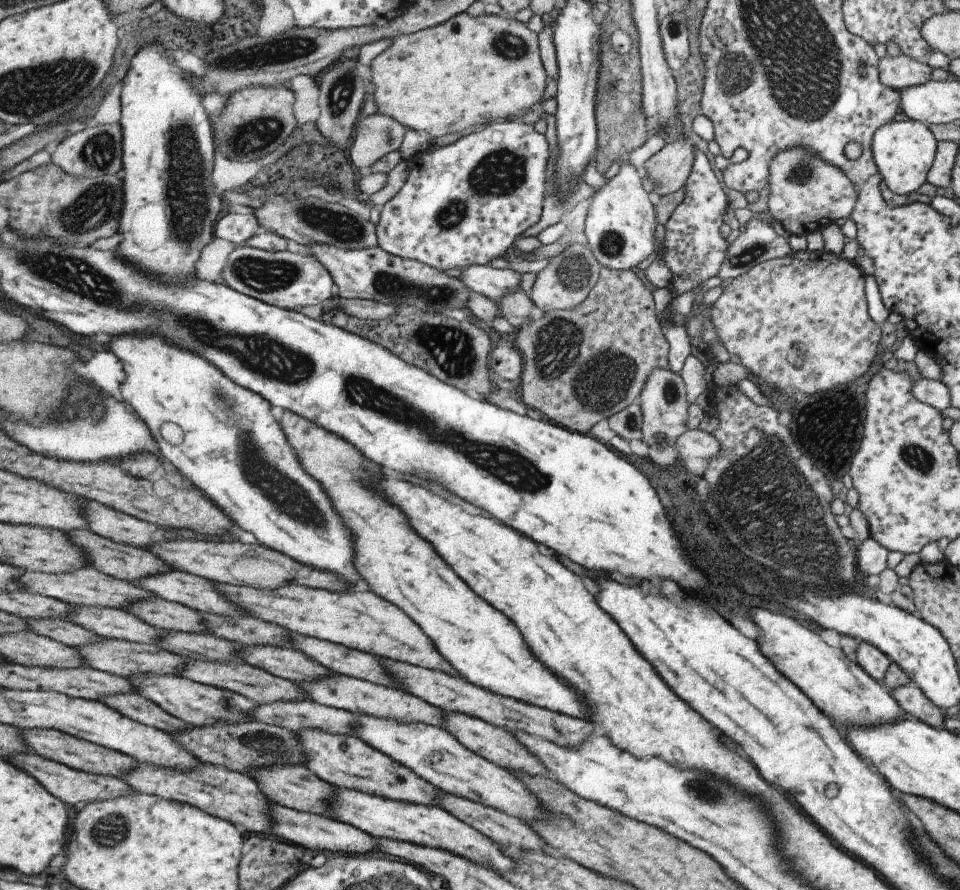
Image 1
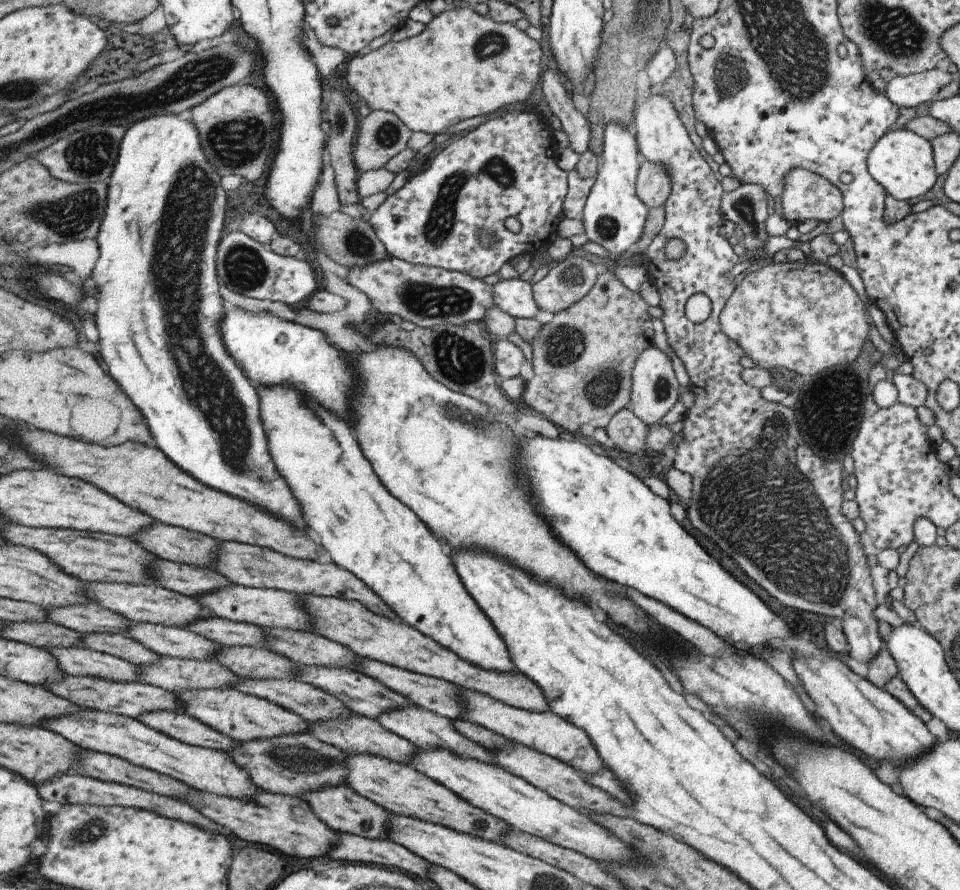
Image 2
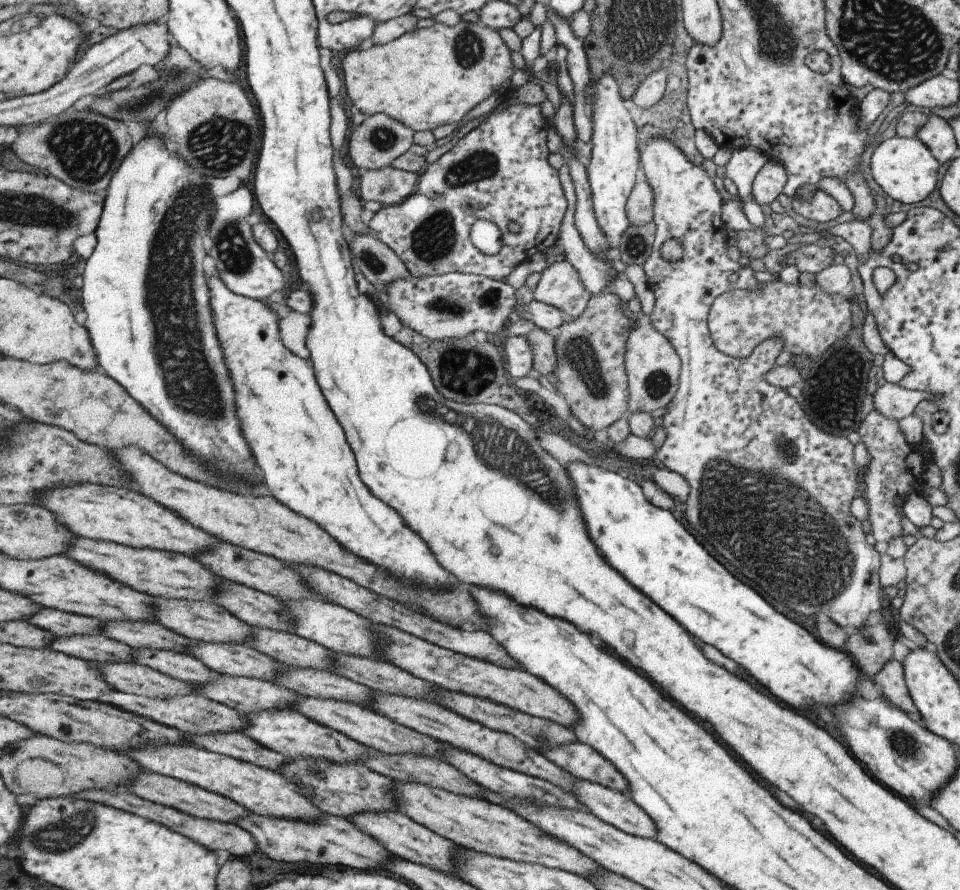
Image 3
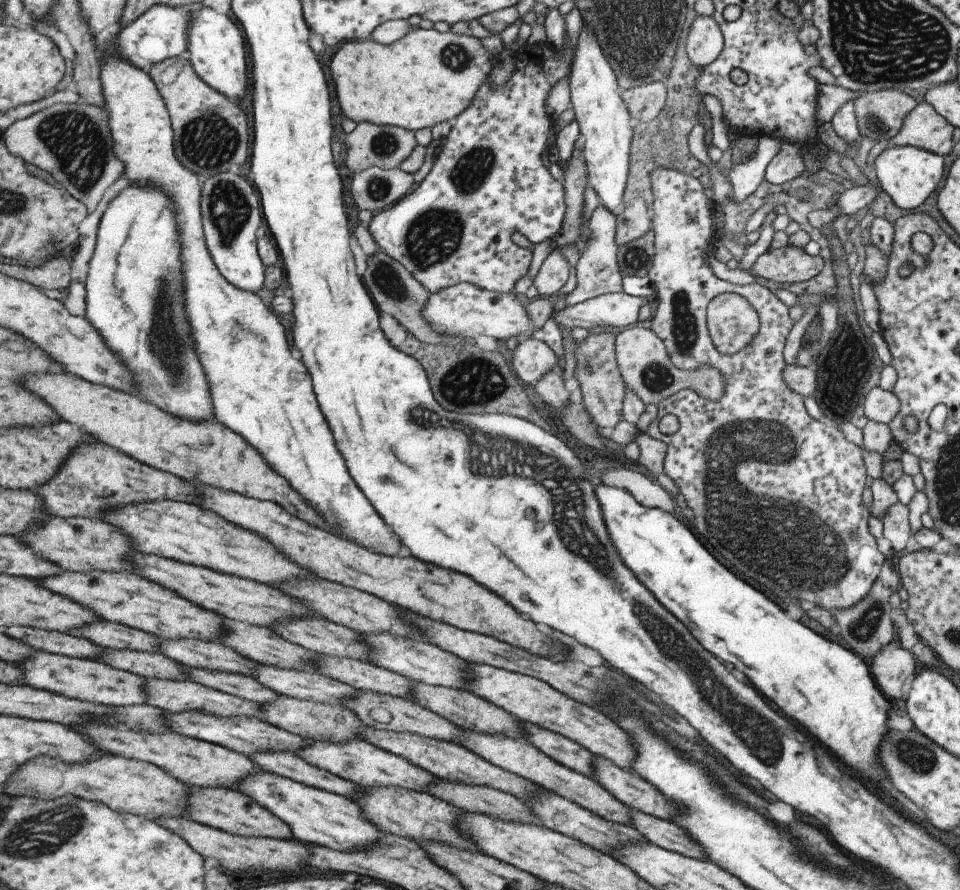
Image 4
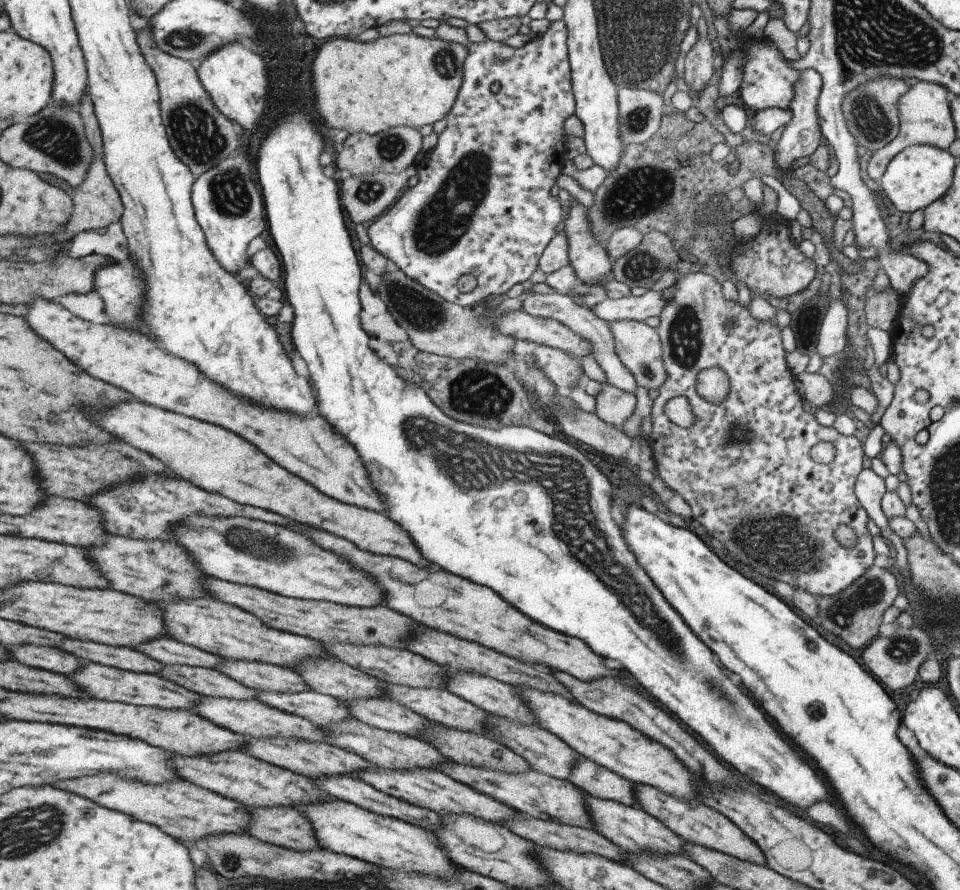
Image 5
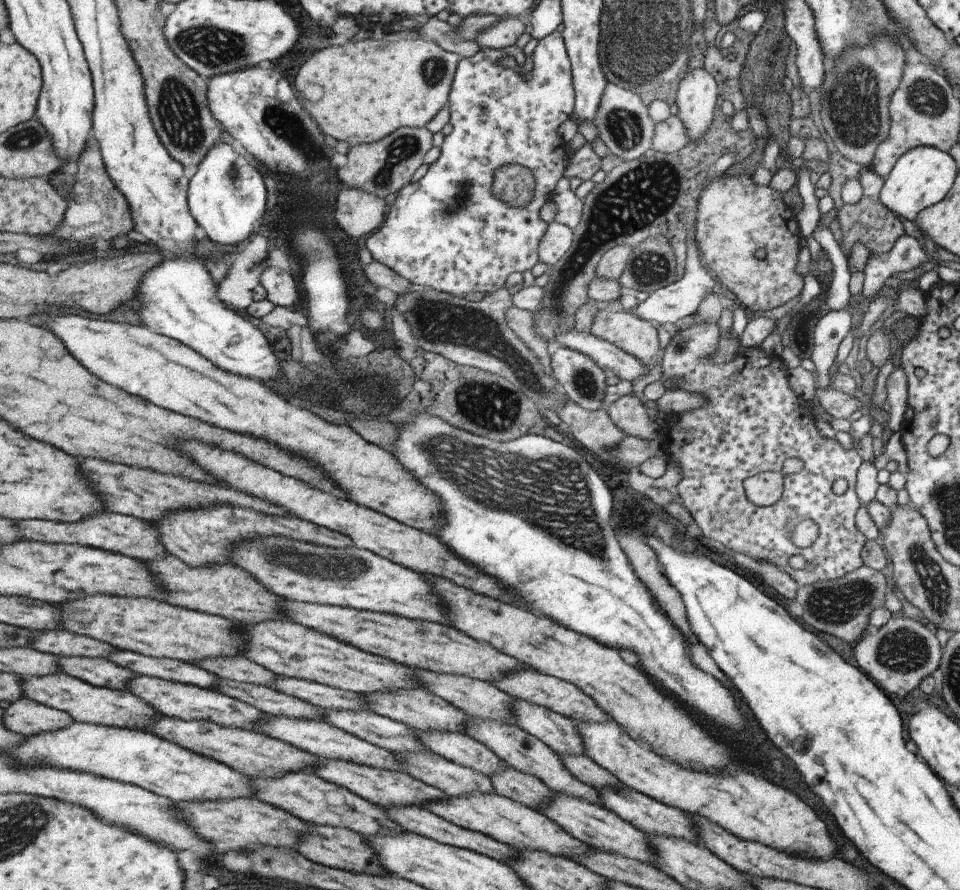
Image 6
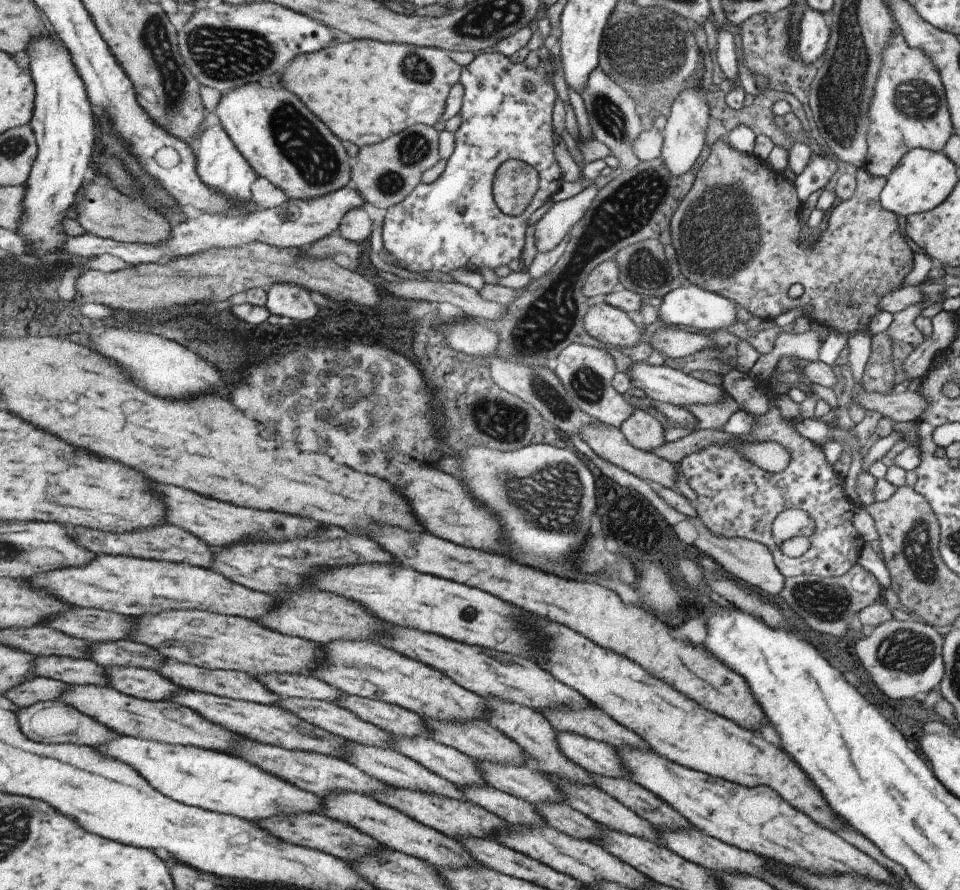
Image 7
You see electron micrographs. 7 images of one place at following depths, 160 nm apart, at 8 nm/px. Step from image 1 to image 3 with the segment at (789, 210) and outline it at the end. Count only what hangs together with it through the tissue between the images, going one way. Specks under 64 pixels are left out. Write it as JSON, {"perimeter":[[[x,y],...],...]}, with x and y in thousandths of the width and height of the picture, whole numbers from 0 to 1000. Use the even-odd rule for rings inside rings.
{"perimeter":[[[851,212],[844,226],[833,226],[826,222],[824,233],[827,238],[841,245],[846,251],[858,251],[868,247],[876,240],[876,231],[866,220]]]}

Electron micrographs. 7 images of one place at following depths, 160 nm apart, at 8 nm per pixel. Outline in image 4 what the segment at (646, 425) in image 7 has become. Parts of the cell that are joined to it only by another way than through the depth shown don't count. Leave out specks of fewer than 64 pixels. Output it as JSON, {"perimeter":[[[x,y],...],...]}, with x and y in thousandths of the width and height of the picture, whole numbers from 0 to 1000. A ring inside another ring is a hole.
{"perimeter":[[[635,370],[624,375],[614,375],[607,383],[599,384],[599,427],[604,436],[606,456],[614,470],[624,481],[639,481],[647,472],[651,431],[641,406],[642,372]]]}

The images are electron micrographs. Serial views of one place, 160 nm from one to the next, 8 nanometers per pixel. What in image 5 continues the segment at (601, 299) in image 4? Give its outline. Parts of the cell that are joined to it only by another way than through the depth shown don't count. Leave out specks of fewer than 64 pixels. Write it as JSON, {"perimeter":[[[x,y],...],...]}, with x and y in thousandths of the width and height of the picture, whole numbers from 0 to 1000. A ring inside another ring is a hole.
{"perimeter":[[[677,325],[666,334],[656,331],[643,335],[643,337],[632,334],[627,339],[622,339],[616,346],[611,346],[611,348],[620,357],[624,357],[624,360],[628,360],[632,364],[647,360],[671,362],[677,355],[686,356],[693,342],[695,342],[695,338],[689,335],[688,328],[680,328]]]}

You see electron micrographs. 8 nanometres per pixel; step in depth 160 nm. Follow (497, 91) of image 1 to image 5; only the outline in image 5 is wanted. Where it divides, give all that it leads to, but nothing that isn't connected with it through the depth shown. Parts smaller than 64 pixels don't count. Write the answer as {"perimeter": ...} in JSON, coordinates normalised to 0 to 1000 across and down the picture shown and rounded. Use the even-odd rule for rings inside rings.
{"perimeter":[[[428,35],[409,38],[391,46],[376,48],[371,44],[347,43],[332,54],[324,72],[324,97],[328,106],[328,126],[334,137],[345,146],[359,146],[364,151],[380,148],[389,152],[399,146],[422,142],[436,145],[459,135],[478,103],[482,90],[482,70],[486,53],[457,43],[439,43]]]}

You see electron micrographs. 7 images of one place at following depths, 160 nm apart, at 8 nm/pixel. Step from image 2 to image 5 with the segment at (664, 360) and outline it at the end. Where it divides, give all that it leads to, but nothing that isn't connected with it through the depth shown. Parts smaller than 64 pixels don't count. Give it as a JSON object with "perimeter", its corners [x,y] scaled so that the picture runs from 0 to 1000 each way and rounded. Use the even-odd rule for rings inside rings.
{"perimeter":[[[647,360],[633,364],[639,378],[639,393],[645,406],[657,418],[664,434],[670,434],[672,438],[685,437],[691,434],[695,420],[691,412],[690,392],[683,371],[676,369],[671,362]],[[732,413],[724,422],[724,440],[739,454],[751,454],[759,440],[759,425],[751,413]]]}

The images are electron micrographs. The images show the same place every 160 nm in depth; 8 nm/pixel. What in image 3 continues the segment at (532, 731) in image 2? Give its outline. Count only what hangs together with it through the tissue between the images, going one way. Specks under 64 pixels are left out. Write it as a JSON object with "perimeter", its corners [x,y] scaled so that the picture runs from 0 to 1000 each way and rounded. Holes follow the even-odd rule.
{"perimeter":[[[595,835],[589,838],[578,839],[577,842],[568,842],[565,837],[564,846],[570,854],[583,861],[586,865],[594,867],[601,876],[611,878],[626,882],[627,884],[645,889],[653,894],[654,879],[653,875],[634,856],[628,852],[619,840],[611,838],[611,836]]]}

